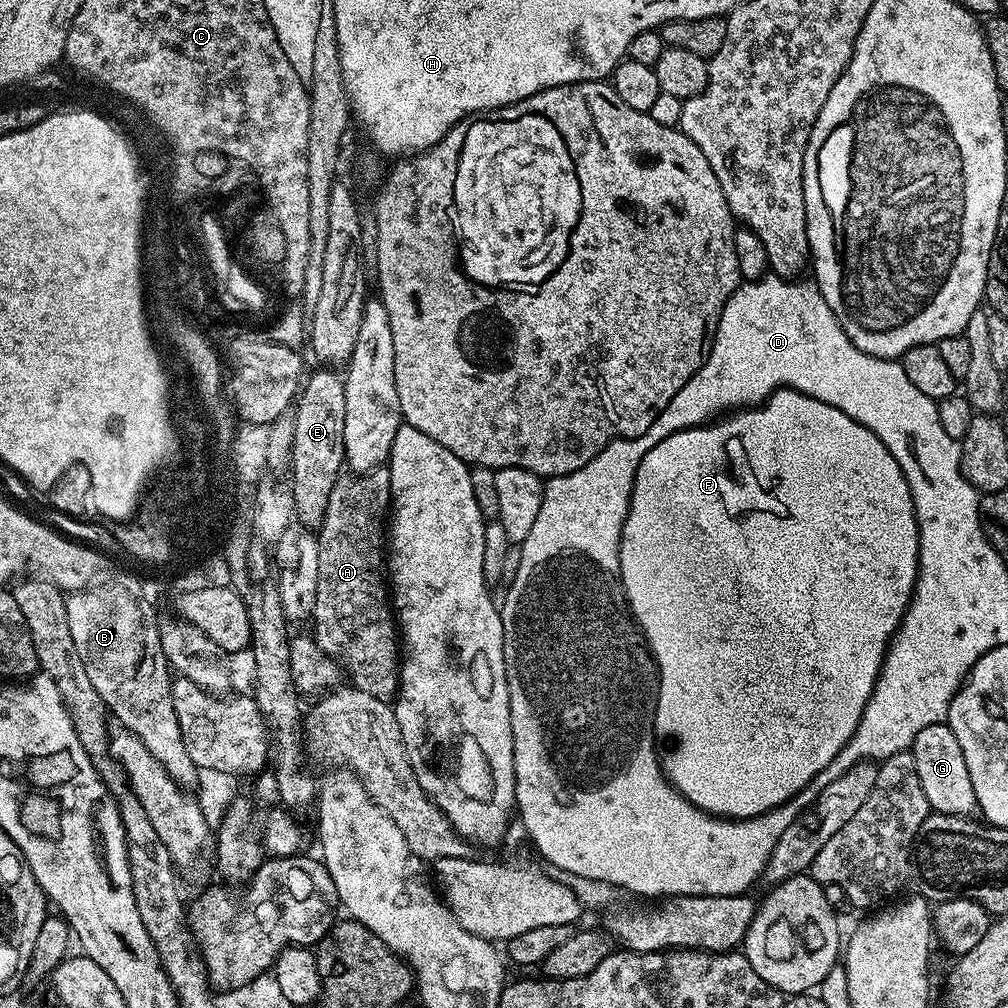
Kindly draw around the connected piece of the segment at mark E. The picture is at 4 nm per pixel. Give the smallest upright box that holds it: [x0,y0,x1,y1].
[290,366,346,530]

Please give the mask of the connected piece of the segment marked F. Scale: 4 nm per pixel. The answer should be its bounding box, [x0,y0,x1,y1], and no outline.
[620,388,920,822]

